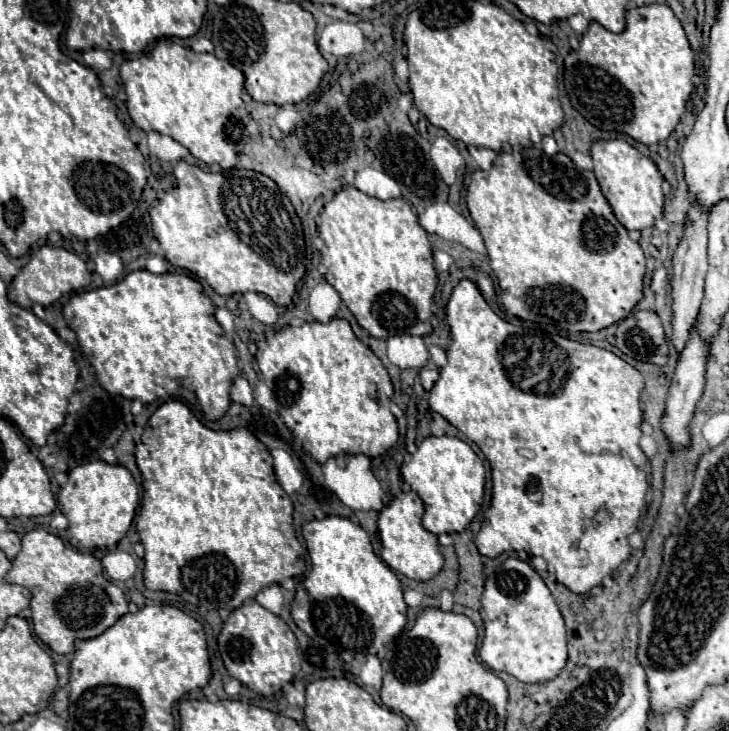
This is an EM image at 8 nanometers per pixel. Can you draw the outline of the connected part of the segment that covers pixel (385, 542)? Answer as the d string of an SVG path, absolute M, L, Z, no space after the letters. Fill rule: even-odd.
M412 490L402 492L390 504L386 504L384 510L378 512L378 534L382 540L380 556L392 570L402 572L412 580L430 580L444 566L438 540L432 532L428 532L422 526L422 516L424 516L424 502Z

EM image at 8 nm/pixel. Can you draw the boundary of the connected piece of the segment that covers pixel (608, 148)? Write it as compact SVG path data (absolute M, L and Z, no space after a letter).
M622 138L596 140L590 148L590 154L602 194L610 202L612 212L616 214L620 224L626 226L626 230L652 228L654 220L662 216L662 206L664 206L662 174L658 172L656 164Z

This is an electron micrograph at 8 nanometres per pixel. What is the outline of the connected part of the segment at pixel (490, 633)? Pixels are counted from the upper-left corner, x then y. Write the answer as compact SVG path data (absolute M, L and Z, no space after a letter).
M508 558L486 578L482 612L486 632L478 654L488 668L508 672L526 684L548 682L560 674L568 658L564 620L548 586L528 562Z

